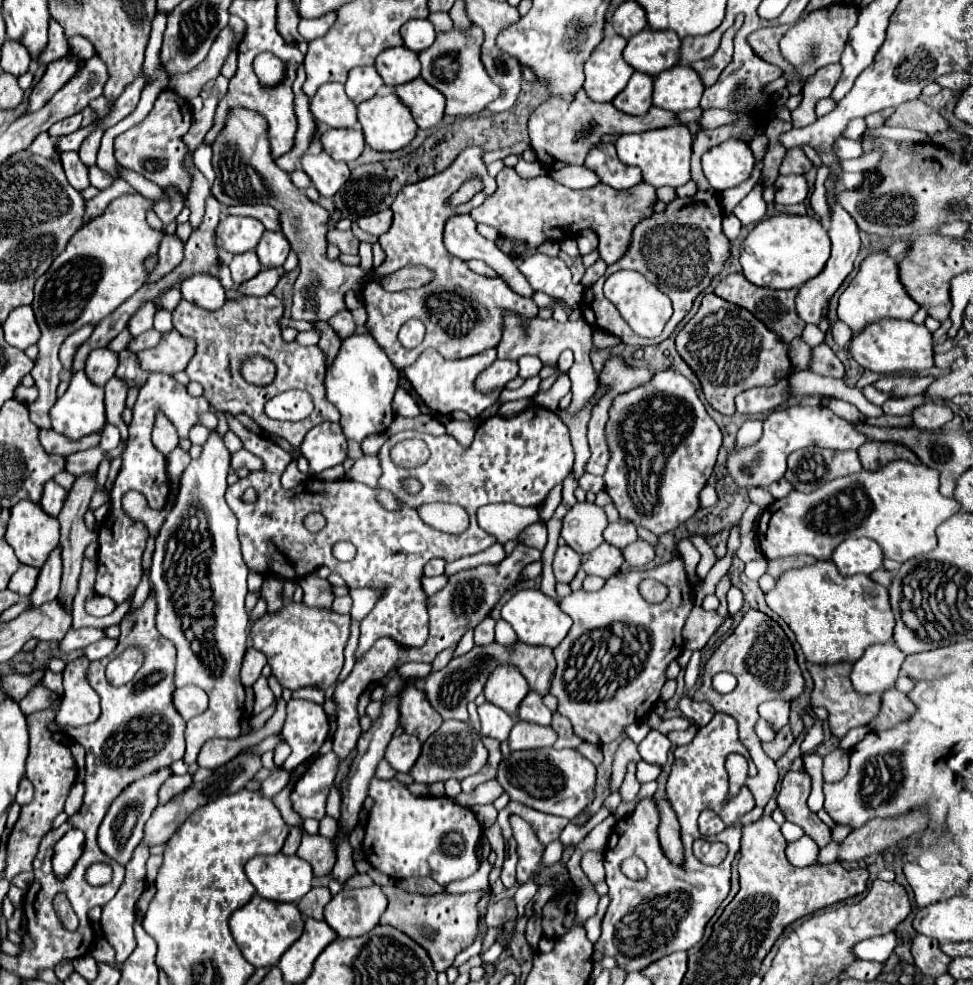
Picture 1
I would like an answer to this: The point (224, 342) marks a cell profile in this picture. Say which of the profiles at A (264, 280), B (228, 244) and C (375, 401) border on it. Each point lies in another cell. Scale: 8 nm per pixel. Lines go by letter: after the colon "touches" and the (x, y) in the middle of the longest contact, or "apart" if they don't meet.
A: touches (256, 296)
B: apart
C: touches (327, 398)

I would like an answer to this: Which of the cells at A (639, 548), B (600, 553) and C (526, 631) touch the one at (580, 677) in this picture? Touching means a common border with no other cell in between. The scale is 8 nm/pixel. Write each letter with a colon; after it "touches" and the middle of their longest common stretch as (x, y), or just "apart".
A: touches (637, 568)
B: touches (613, 574)
C: touches (571, 623)

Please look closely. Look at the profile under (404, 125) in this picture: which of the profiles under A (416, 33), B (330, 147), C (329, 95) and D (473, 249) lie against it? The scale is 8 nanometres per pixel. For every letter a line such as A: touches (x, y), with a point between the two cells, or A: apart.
A: apart
B: touches (363, 135)
C: touches (356, 115)
D: apart

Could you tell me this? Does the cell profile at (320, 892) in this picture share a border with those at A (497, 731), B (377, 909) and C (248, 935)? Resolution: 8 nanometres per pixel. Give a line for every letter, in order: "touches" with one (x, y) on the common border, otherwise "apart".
A: apart
B: touches (324, 907)
C: touches (299, 911)

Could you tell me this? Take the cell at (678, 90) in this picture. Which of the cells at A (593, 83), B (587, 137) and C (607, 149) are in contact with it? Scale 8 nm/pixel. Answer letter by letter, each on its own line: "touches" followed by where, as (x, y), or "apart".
A: apart
B: touches (665, 109)
C: apart

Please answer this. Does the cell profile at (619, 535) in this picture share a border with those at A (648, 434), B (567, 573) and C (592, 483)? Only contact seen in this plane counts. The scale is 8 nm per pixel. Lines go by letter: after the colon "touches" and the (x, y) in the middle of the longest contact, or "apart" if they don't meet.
A: touches (629, 521)
B: apart
C: apart

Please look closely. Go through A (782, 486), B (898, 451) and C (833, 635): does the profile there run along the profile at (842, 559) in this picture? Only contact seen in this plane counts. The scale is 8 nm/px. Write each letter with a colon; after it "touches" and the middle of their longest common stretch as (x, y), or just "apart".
A: apart
B: apart
C: touches (846, 575)

